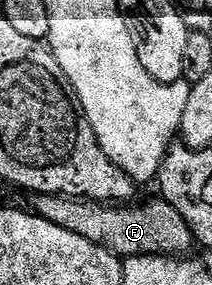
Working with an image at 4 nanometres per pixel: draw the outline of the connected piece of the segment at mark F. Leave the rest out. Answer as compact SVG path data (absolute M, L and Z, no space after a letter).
M41 193L33 196L31 200L33 205L31 205L31 208L36 216L46 219L66 231L74 231L74 235L82 235L82 239L90 239L90 243L103 245L105 249L109 249L121 259L158 257L161 255L188 255L191 254L188 252L191 251L192 245L194 246L194 238L186 219L182 219L182 215L178 215L178 211L174 211L174 207L170 207L170 203L166 203L162 199L148 201L145 205L136 205L137 203L119 205L103 201L86 201L75 197L55 197L54 195Z

